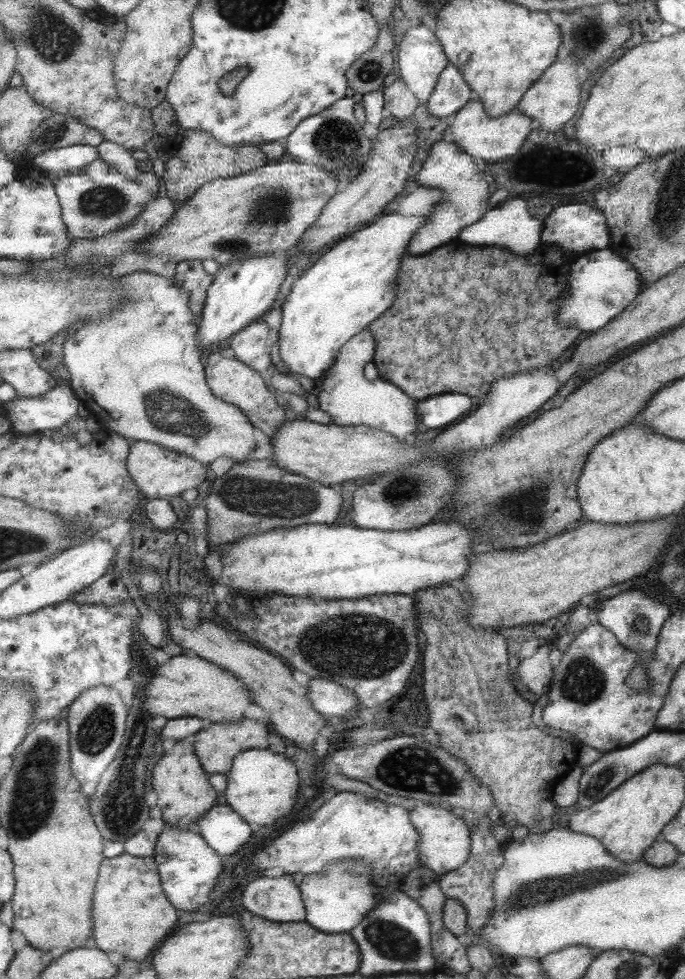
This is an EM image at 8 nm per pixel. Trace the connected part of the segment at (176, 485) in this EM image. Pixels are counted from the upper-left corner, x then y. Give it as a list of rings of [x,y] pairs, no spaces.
[[[135,441],[130,448],[128,456],[128,469],[132,477],[136,479],[137,486],[140,486],[141,492],[150,500],[159,498],[169,500],[180,496],[183,490],[195,488],[205,480],[205,468],[196,459],[192,459],[183,453],[175,453],[157,443]]]

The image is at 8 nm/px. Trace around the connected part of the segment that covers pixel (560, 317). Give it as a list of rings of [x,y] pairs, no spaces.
[[[609,248],[584,253],[577,257],[571,264],[568,278],[568,290],[562,300],[558,300],[557,322],[565,328],[577,328],[581,332],[597,331],[610,322],[612,318],[619,314],[634,298],[641,292],[639,277],[633,271],[632,264],[629,264],[617,254],[611,252]]]

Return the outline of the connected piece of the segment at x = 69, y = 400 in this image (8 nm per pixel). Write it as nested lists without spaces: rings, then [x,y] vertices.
[[[57,384],[45,396],[19,397],[2,404],[14,430],[27,435],[65,426],[69,420],[77,416],[81,405],[74,388],[62,384]]]

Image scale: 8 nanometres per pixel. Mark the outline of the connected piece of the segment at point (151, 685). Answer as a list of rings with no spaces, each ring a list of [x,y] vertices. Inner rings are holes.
[[[184,654],[174,655],[166,663],[158,665],[140,697],[152,718],[197,717],[219,724],[239,722],[245,717],[245,708],[251,706],[251,693],[236,675],[216,664],[209,664],[205,659],[187,658]]]

